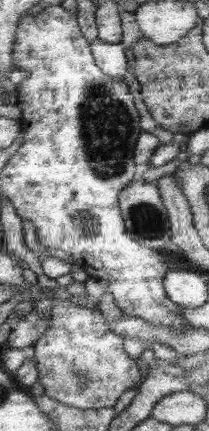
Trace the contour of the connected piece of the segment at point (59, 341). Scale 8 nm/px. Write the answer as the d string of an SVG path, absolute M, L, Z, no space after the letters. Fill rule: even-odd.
M60 302L51 312L52 324L34 346L39 382L46 395L80 410L106 409L126 390L143 383L138 362L124 351L124 337L116 334L100 309Z

